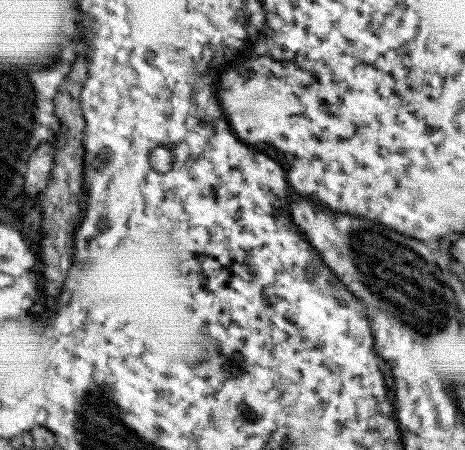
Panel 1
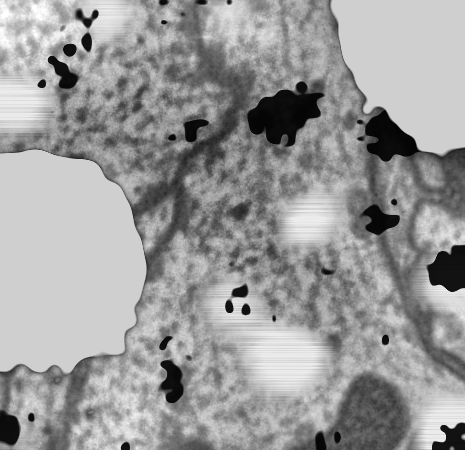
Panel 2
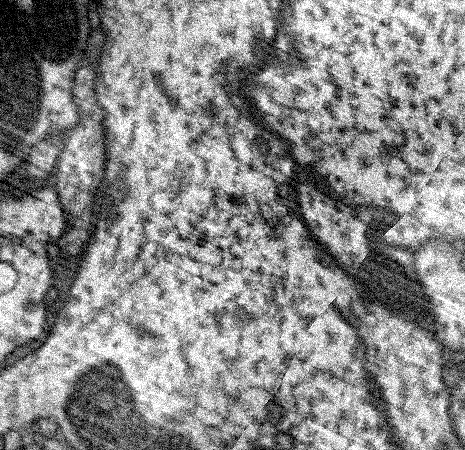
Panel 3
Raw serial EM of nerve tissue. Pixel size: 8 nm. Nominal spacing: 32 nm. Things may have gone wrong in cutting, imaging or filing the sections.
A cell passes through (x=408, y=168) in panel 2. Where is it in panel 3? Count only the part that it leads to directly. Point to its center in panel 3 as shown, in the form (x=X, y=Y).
(x=78, y=173)

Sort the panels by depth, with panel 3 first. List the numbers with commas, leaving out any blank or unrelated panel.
3, 2, 1

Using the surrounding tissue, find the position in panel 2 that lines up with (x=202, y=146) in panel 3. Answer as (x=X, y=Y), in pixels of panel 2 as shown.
(x=272, y=158)

